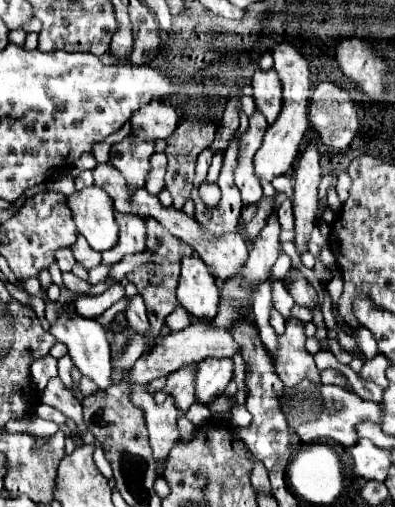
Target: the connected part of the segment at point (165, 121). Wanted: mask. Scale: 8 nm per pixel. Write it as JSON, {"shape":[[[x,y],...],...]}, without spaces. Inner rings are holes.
{"shape":[[[152,101],[130,117],[130,129],[142,141],[168,139],[178,127],[178,119],[178,113],[168,103]]]}

